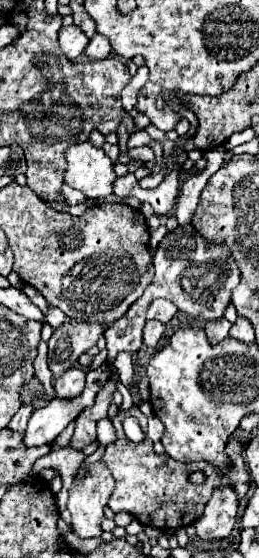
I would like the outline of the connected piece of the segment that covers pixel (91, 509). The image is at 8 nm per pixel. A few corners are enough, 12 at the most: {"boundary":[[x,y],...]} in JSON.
{"boundary":[[103,462],[73,480],[67,508],[81,538],[101,536],[115,482]]}

